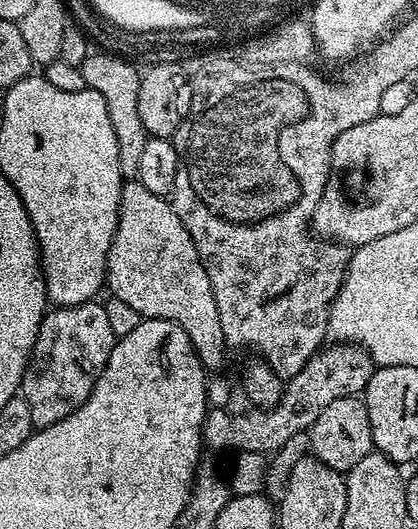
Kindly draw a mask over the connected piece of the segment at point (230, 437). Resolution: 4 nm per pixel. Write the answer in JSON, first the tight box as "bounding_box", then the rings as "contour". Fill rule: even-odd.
{"bounding_box":[201,343,374,454],"contour":[[[330,343],[324,350],[317,351],[303,366],[303,370],[299,370],[299,374],[287,381],[274,408],[266,410],[250,407],[246,416],[228,416],[225,408],[208,409],[201,427],[202,445],[213,450],[235,448],[242,452],[262,454],[277,452],[300,432],[301,435],[308,433],[315,418],[319,418],[319,414],[323,414],[325,407],[331,406],[335,398],[364,393],[367,382],[371,382],[373,371],[374,362],[360,344]]]}

